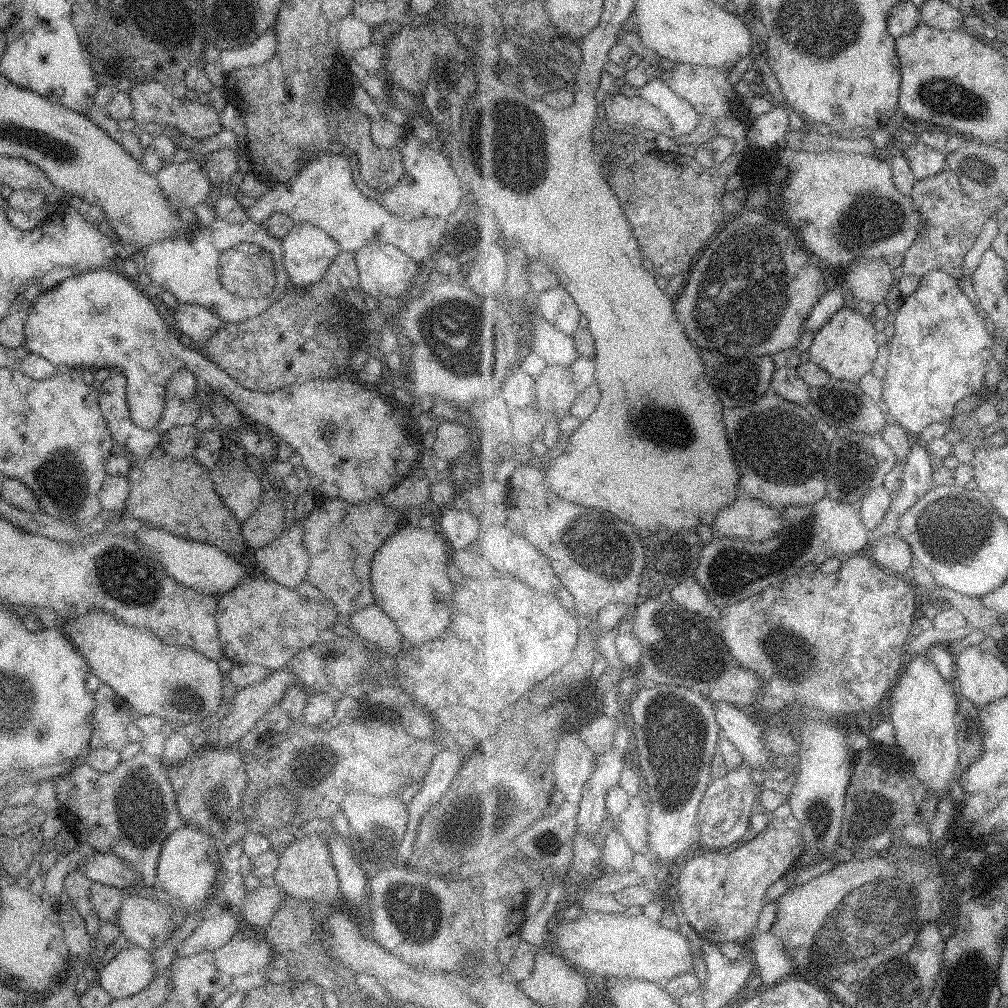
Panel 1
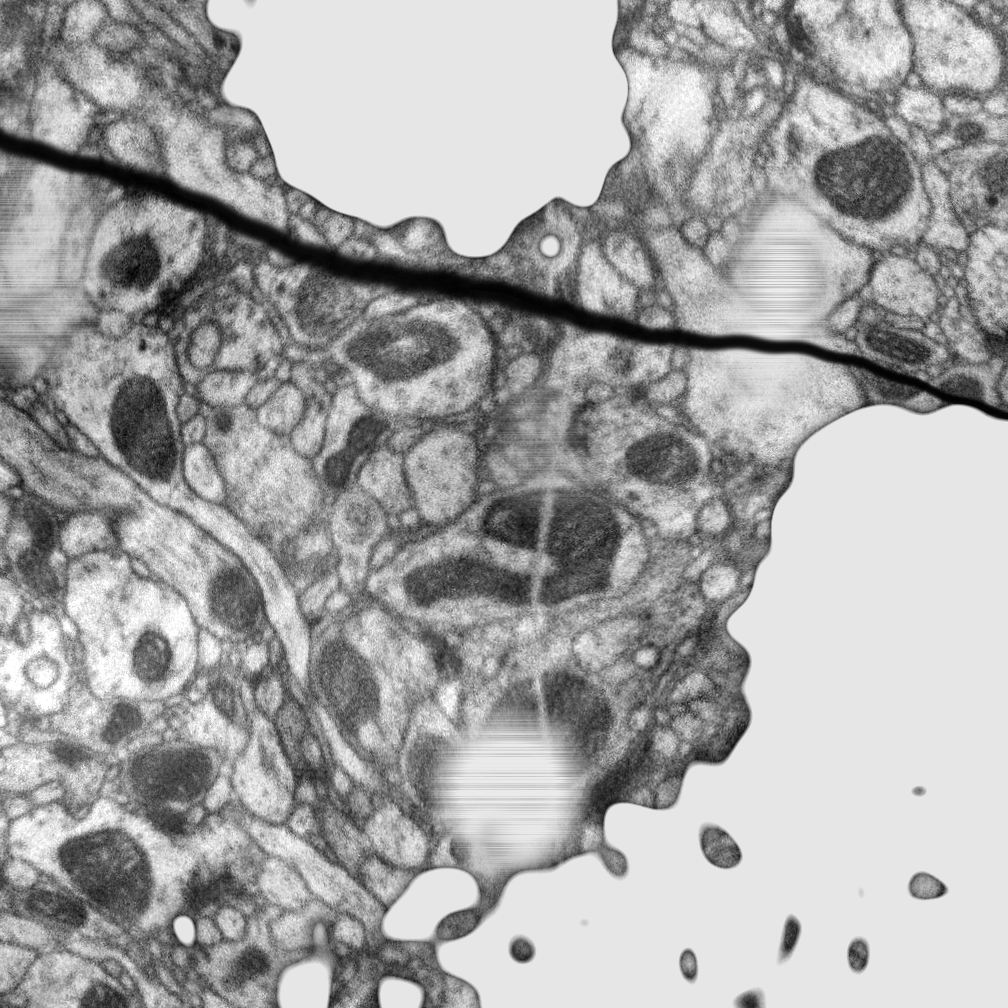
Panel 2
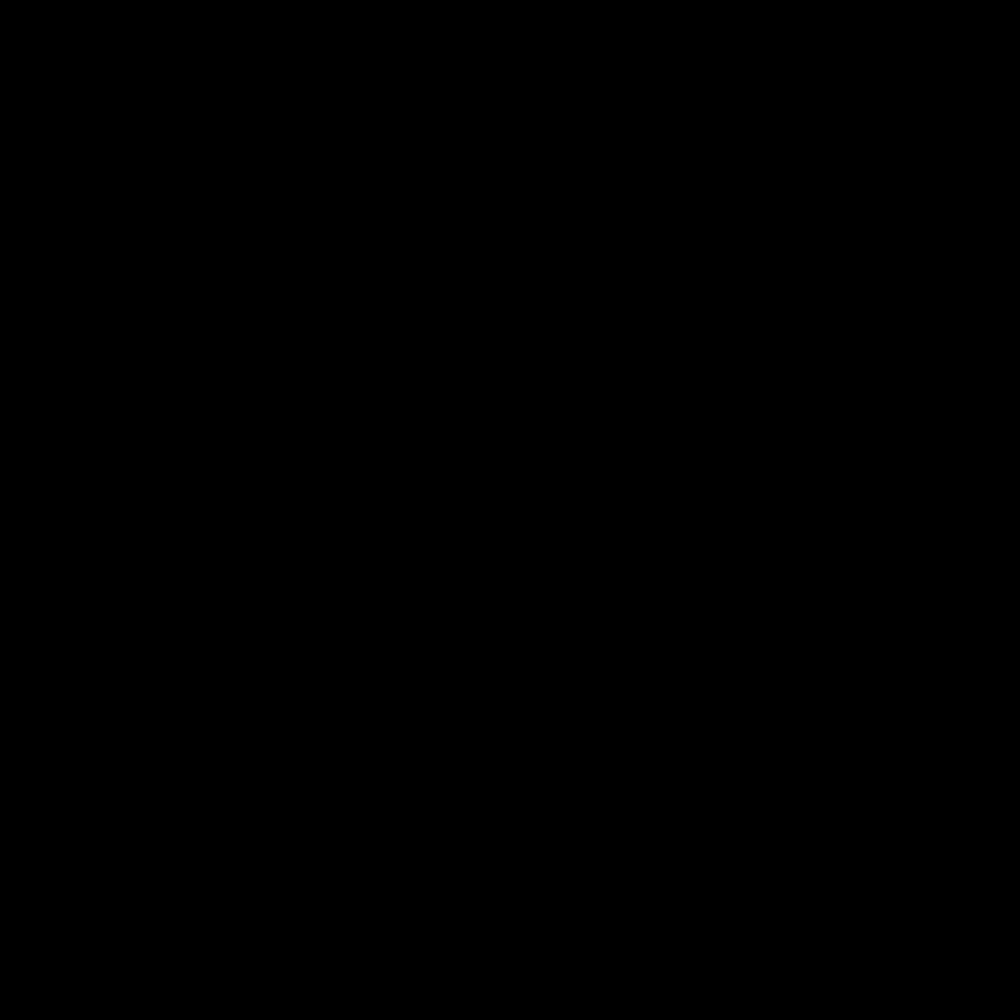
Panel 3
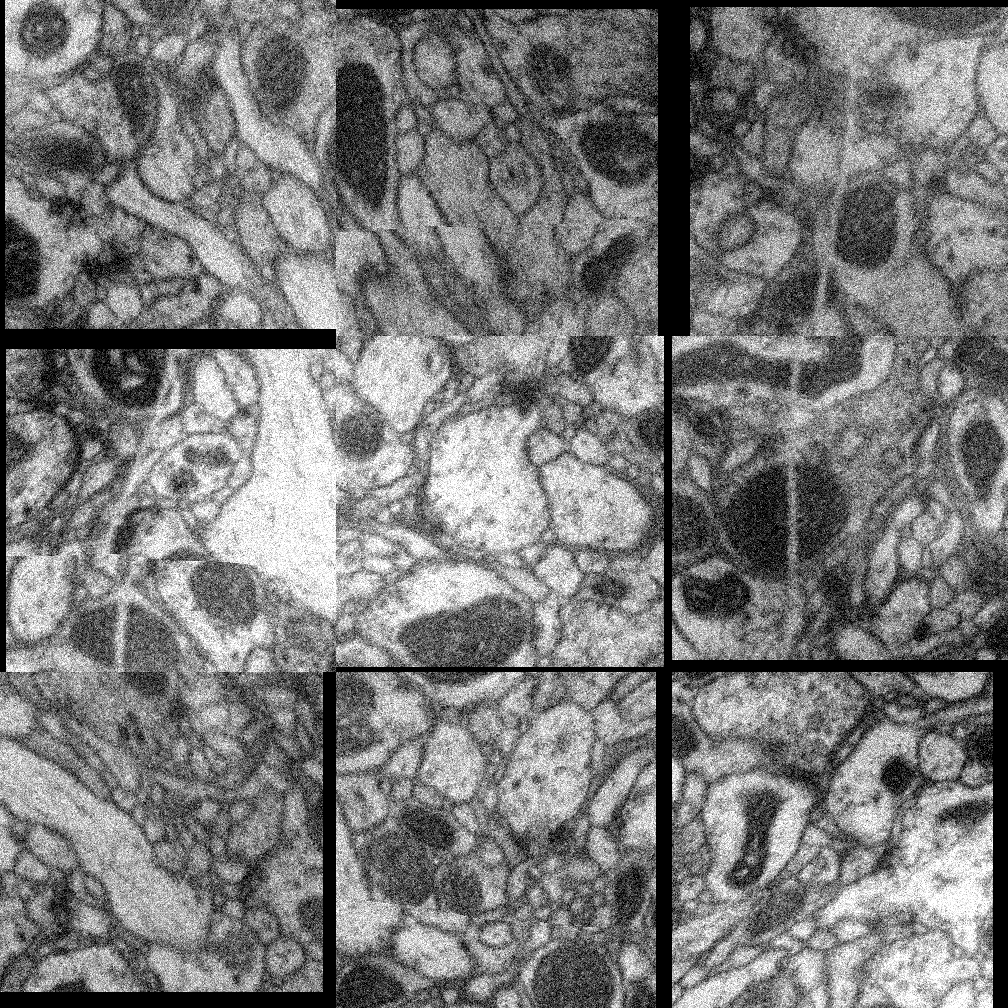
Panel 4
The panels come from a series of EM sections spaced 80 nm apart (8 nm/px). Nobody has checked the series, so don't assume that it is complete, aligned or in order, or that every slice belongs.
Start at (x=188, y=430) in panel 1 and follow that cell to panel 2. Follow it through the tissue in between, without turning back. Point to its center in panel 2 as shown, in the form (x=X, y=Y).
(x=226, y=388)

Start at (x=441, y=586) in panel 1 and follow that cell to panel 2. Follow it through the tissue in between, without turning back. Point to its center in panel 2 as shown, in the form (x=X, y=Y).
(x=440, y=467)

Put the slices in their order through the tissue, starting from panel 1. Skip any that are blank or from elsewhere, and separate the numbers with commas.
1, 4, 2

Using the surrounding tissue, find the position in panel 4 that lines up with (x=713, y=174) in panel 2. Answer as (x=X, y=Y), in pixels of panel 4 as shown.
(x=1006, y=300)

